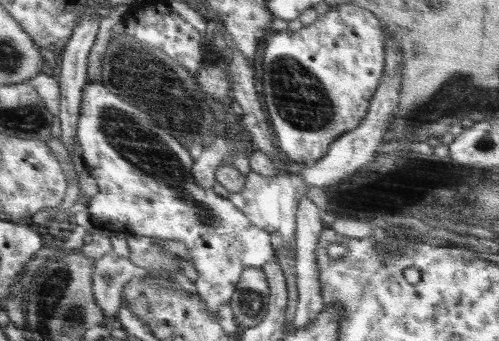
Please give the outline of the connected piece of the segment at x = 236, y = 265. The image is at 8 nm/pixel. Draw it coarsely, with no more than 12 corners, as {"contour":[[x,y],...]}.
{"contour":[[100,80],[78,140],[94,227],[182,242],[214,317],[270,233]]}

